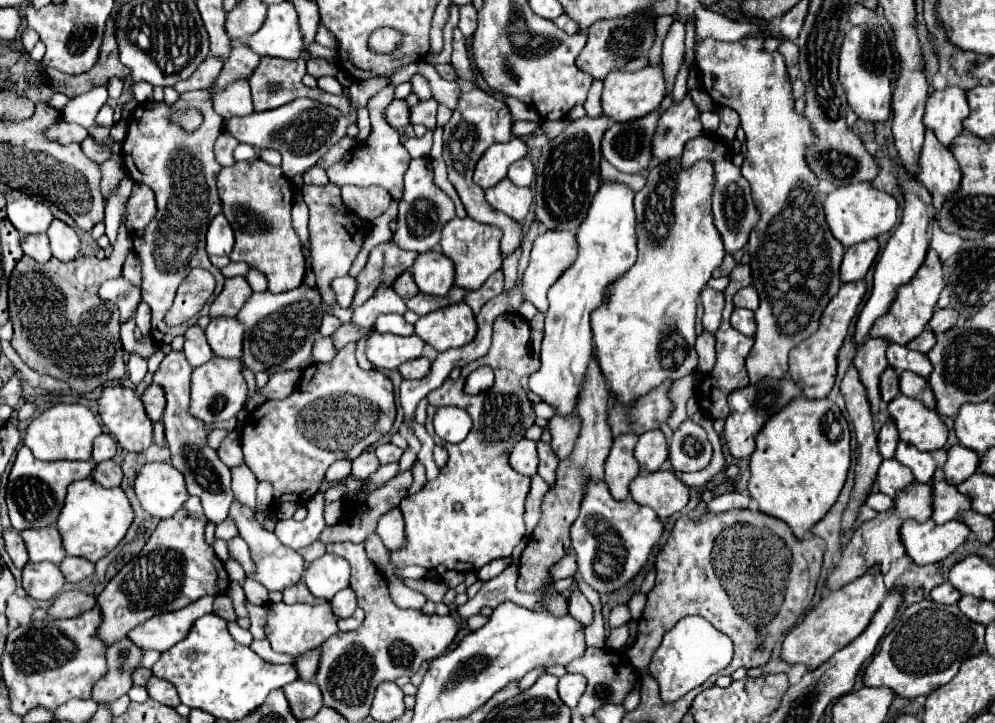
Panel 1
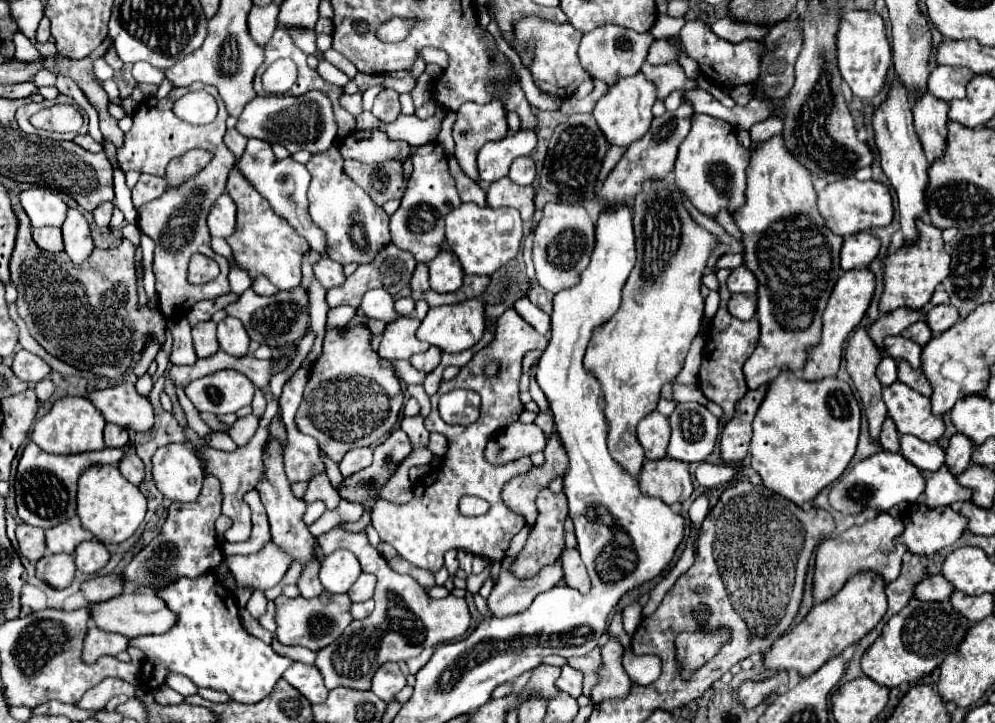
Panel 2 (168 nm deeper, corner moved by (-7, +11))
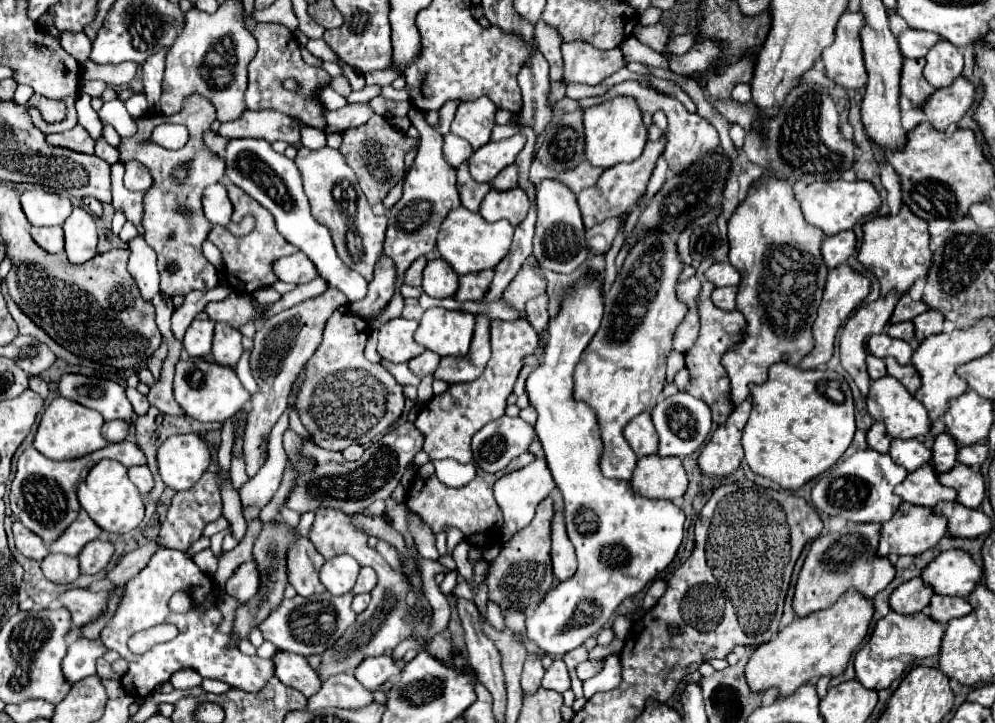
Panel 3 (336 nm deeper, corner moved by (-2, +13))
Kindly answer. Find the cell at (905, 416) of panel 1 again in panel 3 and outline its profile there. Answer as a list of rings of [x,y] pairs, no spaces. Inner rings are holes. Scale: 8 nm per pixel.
[[[890,375],[872,381],[870,391],[868,391],[868,397],[866,397],[866,407],[868,407],[868,413],[872,415],[872,419],[884,423],[886,425],[886,431],[894,439],[914,439],[914,437],[920,439],[920,437],[926,437],[926,433],[930,431],[930,419],[926,415],[926,409],[922,407],[922,403],[918,403],[902,387],[902,383],[898,383]]]

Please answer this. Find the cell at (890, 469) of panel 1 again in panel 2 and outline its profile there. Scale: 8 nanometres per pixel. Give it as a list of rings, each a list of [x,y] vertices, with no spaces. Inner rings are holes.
[[[881,451],[861,463],[857,463],[851,471],[847,471],[839,481],[833,483],[829,493],[829,503],[841,513],[861,513],[865,509],[871,511],[887,511],[897,503],[915,503],[925,489],[925,477],[921,471],[911,465],[903,455]]]

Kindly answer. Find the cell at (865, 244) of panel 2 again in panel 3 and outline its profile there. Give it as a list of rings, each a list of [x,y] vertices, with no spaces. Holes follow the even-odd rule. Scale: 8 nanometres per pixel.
[[[840,231],[838,235],[830,235],[822,241],[822,259],[828,269],[834,269],[854,253],[856,249],[856,235],[854,231]]]

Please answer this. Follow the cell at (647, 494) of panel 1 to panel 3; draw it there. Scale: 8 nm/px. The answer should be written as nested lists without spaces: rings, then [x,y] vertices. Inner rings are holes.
[[[640,457],[632,475],[632,489],[646,499],[678,499],[686,493],[686,471],[678,457]]]

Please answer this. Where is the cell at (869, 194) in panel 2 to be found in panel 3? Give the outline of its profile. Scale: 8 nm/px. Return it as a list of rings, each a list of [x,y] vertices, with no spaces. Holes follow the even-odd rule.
[[[816,181],[798,193],[796,199],[802,205],[806,221],[820,227],[824,235],[836,235],[838,231],[852,229],[860,217],[866,217],[880,207],[880,195],[870,181]]]

